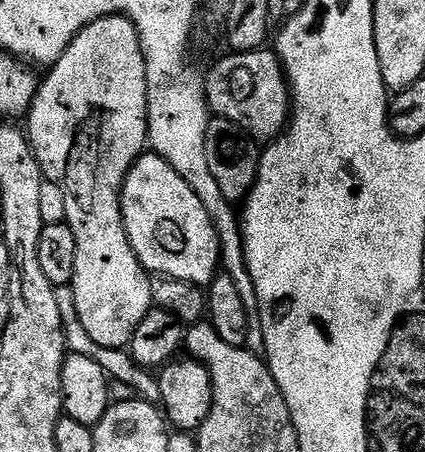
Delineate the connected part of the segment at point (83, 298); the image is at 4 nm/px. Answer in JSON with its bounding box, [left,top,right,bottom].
[28,16,154,348]

